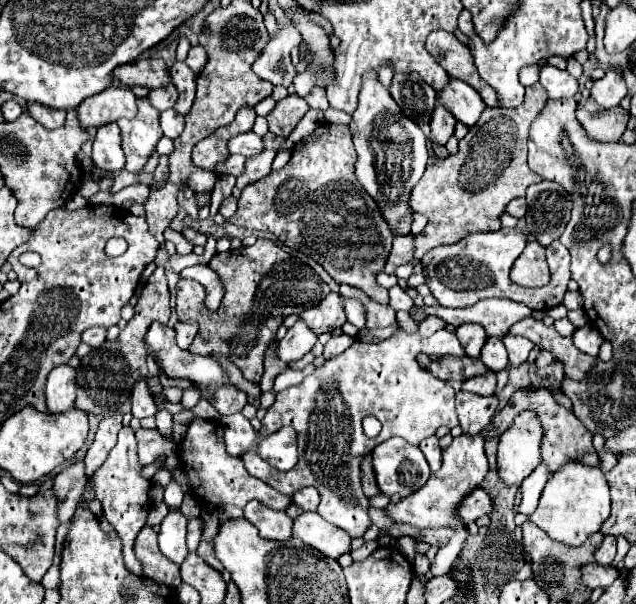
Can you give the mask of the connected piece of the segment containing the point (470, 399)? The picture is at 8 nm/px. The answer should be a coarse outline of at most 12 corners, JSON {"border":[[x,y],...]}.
{"border":[[457,393],[463,433],[479,435],[489,427],[497,397]]}

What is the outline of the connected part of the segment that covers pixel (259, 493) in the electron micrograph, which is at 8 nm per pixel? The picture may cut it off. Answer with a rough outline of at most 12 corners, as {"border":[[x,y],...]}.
{"border":[[193,419],[179,459],[207,507],[289,497],[225,451],[221,423]]}

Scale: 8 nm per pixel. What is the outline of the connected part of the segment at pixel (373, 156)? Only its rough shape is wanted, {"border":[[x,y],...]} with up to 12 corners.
{"border":[[369,73],[349,123],[355,173],[395,233],[427,137]]}

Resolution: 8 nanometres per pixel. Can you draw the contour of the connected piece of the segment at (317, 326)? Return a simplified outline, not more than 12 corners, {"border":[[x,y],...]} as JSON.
{"border":[[339,293],[299,317],[317,337],[347,321]]}

